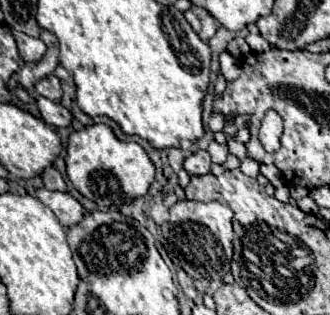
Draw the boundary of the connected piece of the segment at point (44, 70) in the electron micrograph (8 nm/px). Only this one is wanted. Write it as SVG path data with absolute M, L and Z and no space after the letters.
M42 29L40 33L40 39L48 45L46 55L36 63L36 67L32 67L32 81L40 81L42 77L50 75L54 72L54 69L59 64L59 44L58 39L54 39L54 33Z

